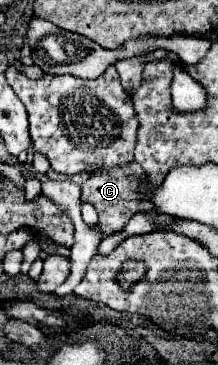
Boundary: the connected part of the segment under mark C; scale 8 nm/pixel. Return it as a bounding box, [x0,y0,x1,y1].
[81,162,153,238]

